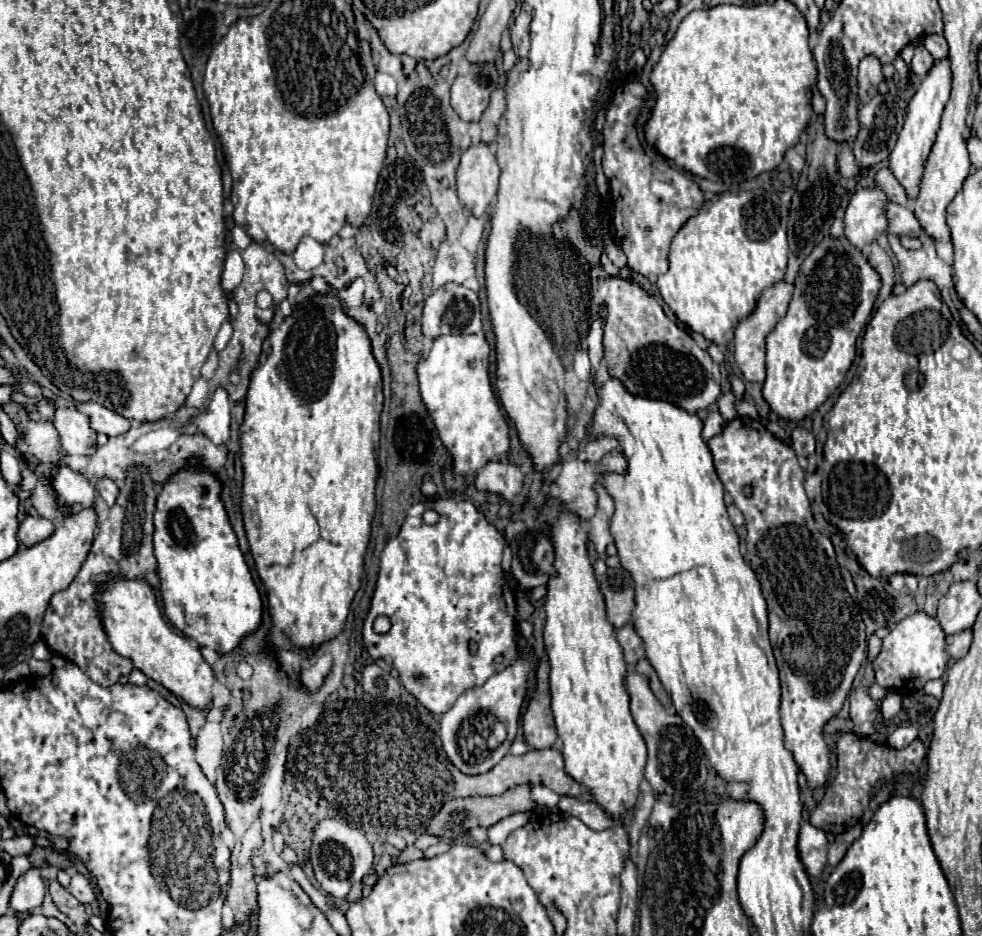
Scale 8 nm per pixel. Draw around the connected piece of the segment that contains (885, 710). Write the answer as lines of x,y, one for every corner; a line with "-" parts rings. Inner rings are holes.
889,692
880,706
880,712
885,720
892,719
901,709
902,697
894,692

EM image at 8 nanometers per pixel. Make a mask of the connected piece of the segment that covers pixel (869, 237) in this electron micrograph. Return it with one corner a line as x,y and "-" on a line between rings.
876,187
858,189
844,213
844,235
856,247
864,249
868,243
876,241
880,233
886,231
884,207
888,199

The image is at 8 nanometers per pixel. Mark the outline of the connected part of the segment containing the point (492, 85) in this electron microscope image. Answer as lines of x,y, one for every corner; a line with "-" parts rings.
494,63
470,65
470,71
456,77
452,85
452,107
464,121
480,121
488,107
490,93
498,87
498,71

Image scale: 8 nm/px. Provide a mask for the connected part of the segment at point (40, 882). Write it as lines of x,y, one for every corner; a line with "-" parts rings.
30,867
24,875
18,877
10,899
10,907
16,913
28,913
34,907
42,905
44,893
46,893
46,885
44,885
44,879
40,877
40,869

